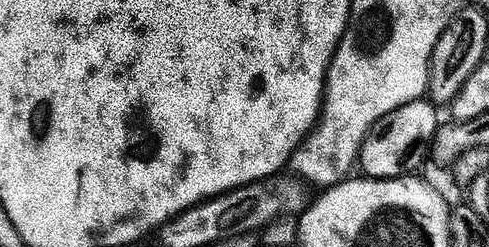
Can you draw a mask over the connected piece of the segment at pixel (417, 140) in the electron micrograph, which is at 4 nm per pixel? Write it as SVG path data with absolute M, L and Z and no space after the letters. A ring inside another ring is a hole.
M430 99L414 100L409 106L401 106L393 110L393 114L385 114L371 128L371 133L359 151L358 167L363 167L362 175L368 180L396 180L414 173L415 167L427 160L432 151L435 135L441 125L440 109Z

